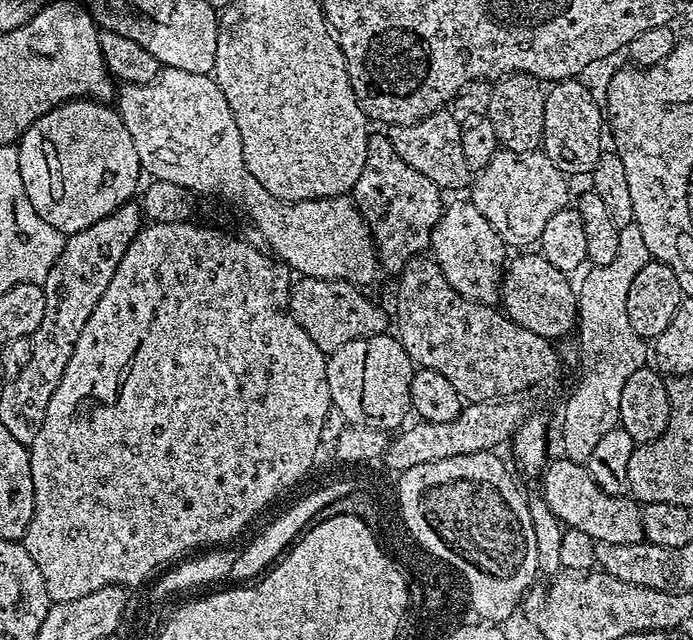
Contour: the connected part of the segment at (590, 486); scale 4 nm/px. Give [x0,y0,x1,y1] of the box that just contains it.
[542,458,644,544]

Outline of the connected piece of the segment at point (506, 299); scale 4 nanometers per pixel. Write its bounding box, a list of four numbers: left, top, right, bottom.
[500,254,574,342]

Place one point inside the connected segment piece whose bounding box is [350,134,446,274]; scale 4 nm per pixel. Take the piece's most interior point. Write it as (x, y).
(401, 207)

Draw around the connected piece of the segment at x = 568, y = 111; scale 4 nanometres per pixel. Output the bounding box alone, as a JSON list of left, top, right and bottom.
[542,79,606,178]

